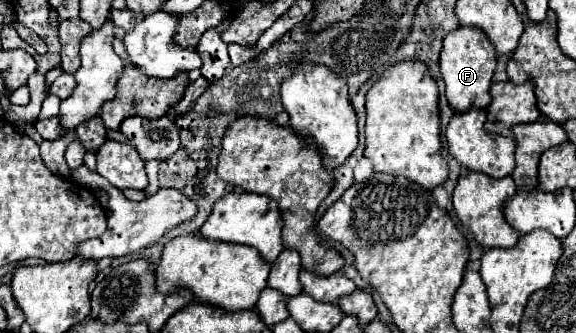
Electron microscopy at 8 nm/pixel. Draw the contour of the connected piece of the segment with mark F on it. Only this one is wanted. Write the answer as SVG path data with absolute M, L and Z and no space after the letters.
M457 27L443 39L443 51L441 51L441 75L445 81L445 95L449 99L449 105L455 111L467 111L471 107L485 109L491 103L489 87L491 77L497 65L497 57L493 51L493 43L489 43L489 37L481 33L477 27Z

